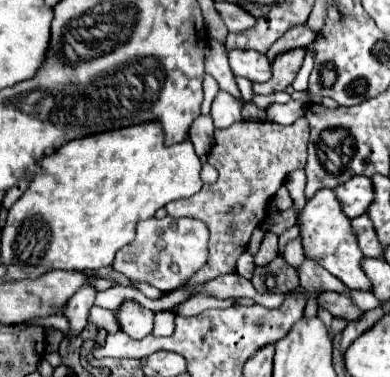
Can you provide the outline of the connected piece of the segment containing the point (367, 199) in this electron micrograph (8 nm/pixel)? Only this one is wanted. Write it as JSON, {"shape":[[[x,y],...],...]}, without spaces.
{"shape":[[[366,176],[350,178],[344,186],[338,186],[334,192],[348,218],[358,218],[366,214],[370,202],[374,202],[374,186],[372,180]]]}

